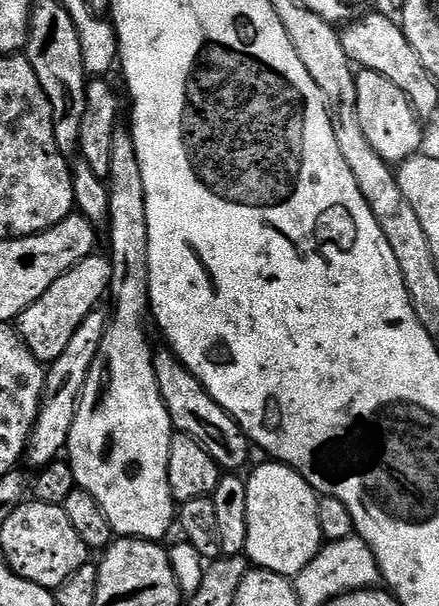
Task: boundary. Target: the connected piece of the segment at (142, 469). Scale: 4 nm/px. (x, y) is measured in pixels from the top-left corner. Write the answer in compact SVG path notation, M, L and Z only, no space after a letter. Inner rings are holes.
M112 129L111 151L109 152L109 176L107 177L107 179L105 179L105 181L107 183L107 191L109 192L109 214L107 216L107 222L109 223L109 227L111 226L111 254L109 253L109 261L111 263L111 284L109 287L109 294L110 297L115 297L115 311L113 309L110 311L109 321L107 324L107 331L103 334L103 339L101 340L99 347L97 348L95 359L92 360L92 364L87 370L87 379L85 380L85 384L83 385L83 394L79 397L79 401L75 407L75 419L73 420L73 428L69 432L69 440L67 441L67 448L65 454L71 463L71 467L73 468L73 476L75 477L76 487L78 487L78 489L84 490L85 492L89 492L89 496L93 496L97 500L97 504L101 504L101 512L105 512L105 516L109 520L111 529L116 535L125 538L144 538L144 540L146 540L147 542L159 542L160 540L163 540L163 537L165 537L167 533L170 532L171 526L173 530L173 523L176 521L177 518L177 503L175 501L174 496L172 496L171 494L171 489L169 488L169 448L171 447L171 439L173 437L173 427L171 424L171 417L169 416L169 412L165 408L165 400L161 400L161 392L157 388L157 376L155 375L155 363L153 361L153 346L150 346L150 344L147 343L147 330L145 327L143 327L143 321L148 321L149 318L149 299L147 296L147 289L149 288L149 268L147 267L149 228L147 227L147 217L145 216L145 184L141 180L141 164L137 160L137 148L135 147L135 142L133 141L133 139L131 139L130 129Z

